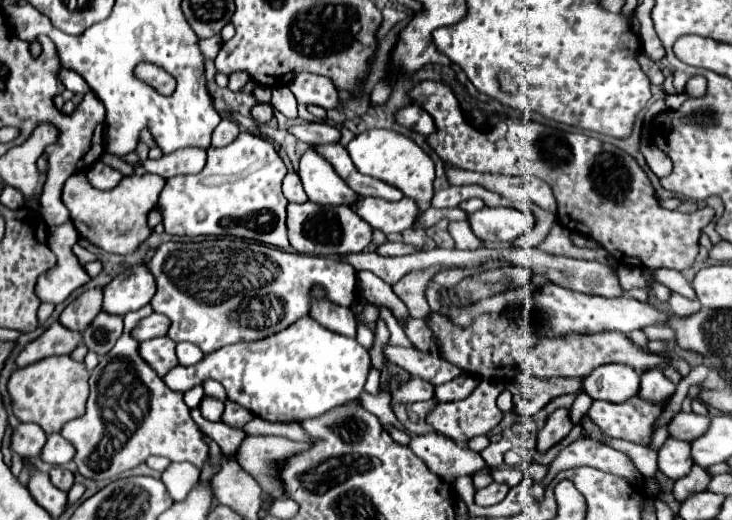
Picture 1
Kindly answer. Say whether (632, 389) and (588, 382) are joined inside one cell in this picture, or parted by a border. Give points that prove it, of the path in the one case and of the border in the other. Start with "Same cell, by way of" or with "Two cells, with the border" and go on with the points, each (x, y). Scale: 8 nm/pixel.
Same cell, by way of (599, 370)

